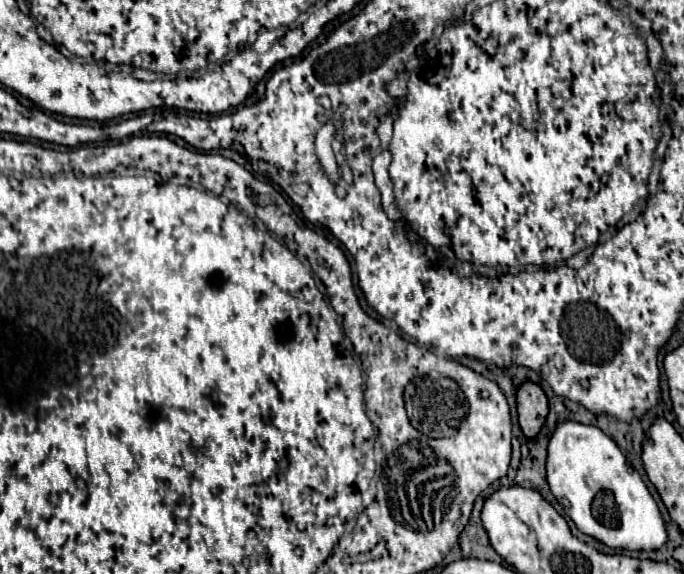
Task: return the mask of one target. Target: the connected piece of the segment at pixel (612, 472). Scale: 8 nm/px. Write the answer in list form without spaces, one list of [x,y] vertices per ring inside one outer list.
[[[570,419],[558,423],[548,443],[546,479],[576,527],[604,545],[650,551],[666,543],[664,519],[654,497],[640,473],[602,429]]]

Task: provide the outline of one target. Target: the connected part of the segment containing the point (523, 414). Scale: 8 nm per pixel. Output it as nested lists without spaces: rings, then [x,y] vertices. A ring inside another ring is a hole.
[[[534,381],[522,383],[518,387],[516,401],[518,401],[520,427],[526,437],[534,437],[540,431],[544,417],[548,415],[548,401],[542,387]]]

